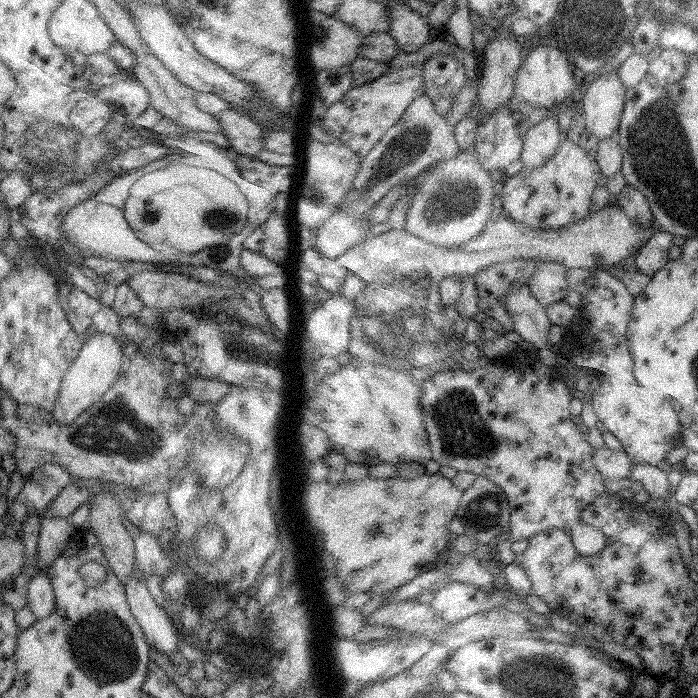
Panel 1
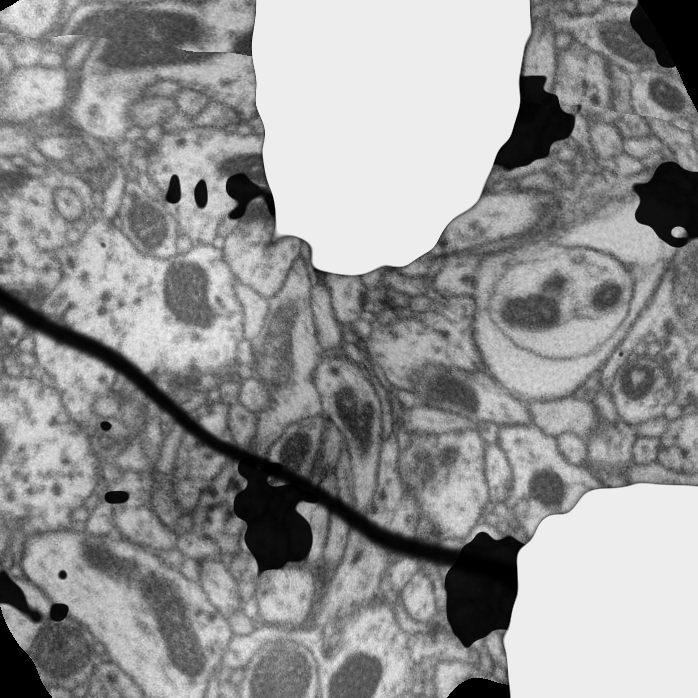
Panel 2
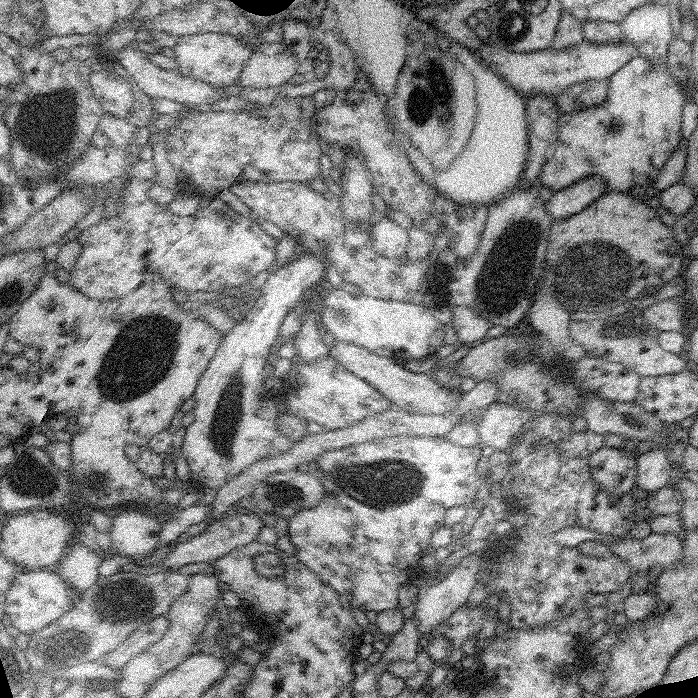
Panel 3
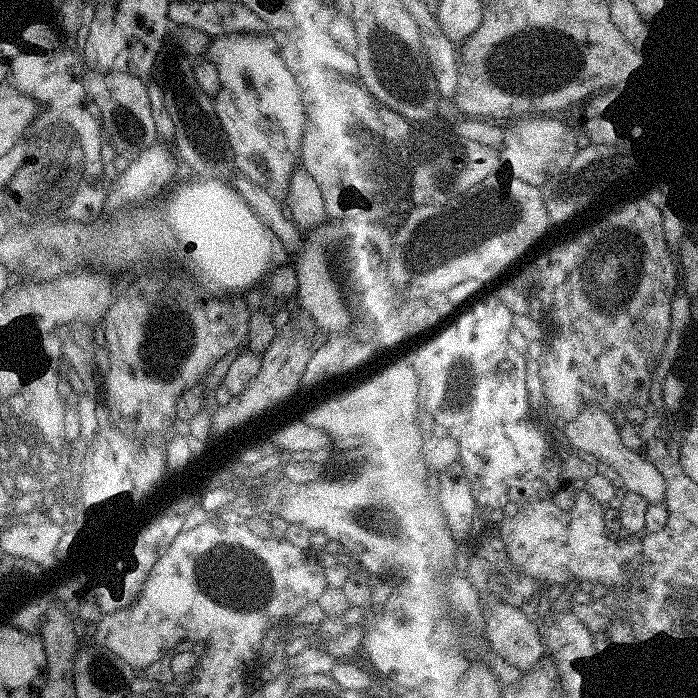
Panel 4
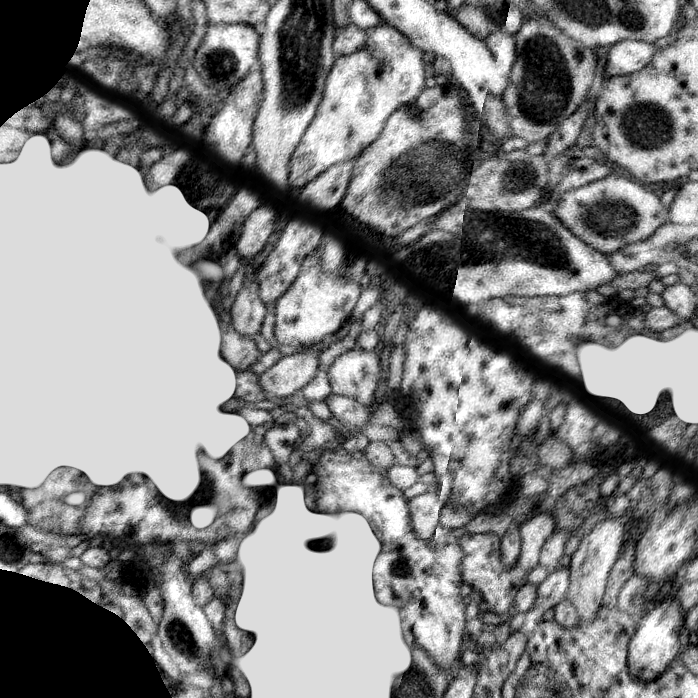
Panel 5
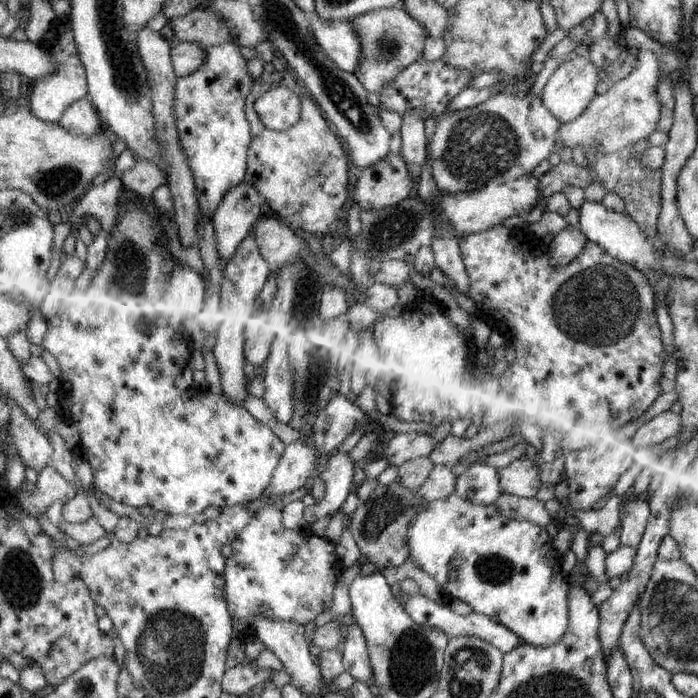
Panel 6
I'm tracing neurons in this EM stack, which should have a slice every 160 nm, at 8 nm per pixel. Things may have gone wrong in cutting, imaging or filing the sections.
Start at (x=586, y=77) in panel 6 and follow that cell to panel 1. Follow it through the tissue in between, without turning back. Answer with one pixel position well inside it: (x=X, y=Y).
(x=545, y=79)

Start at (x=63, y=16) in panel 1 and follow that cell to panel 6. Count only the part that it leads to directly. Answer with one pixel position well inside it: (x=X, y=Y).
(x=50, y=96)

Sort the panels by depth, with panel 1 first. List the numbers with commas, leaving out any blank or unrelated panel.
1, 2, 3, 4, 5, 6

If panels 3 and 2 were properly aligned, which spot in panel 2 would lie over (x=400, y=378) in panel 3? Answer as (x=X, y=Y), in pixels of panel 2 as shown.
(x=299, y=300)

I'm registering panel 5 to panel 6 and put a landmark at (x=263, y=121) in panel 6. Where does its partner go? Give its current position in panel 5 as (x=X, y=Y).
(x=393, y=123)

